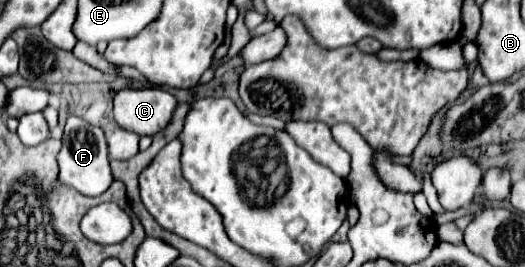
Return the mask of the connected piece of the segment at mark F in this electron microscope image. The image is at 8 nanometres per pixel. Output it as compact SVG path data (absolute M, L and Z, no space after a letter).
M69 116L65 124L63 134L63 148L57 156L59 162L59 178L57 182L63 186L71 186L83 196L101 196L109 184L113 182L111 170L109 170L109 154L107 154L107 142L103 136L103 130L97 126L91 126L79 116Z

